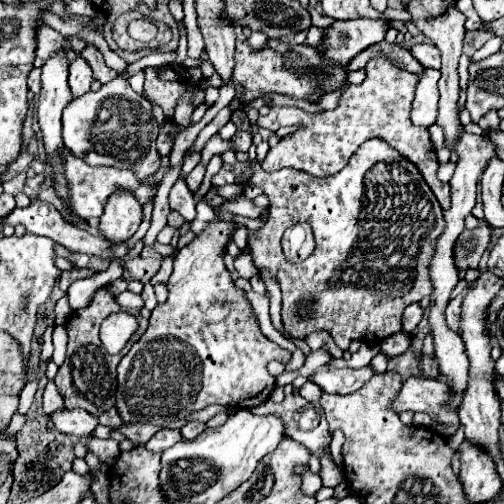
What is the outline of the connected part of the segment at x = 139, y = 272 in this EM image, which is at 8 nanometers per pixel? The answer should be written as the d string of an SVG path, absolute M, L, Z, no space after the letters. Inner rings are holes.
M136 256L136 258L130 258L126 260L122 266L124 266L124 272L122 272L122 280L130 282L130 280L140 280L142 284L148 284L150 278L160 270L160 264L162 264L162 256Z

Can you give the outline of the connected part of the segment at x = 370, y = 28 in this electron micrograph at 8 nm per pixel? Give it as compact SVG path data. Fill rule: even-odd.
M350 20L350 22L332 22L326 28L326 34L318 46L320 54L332 64L348 66L352 56L360 54L364 48L382 42L390 28L388 20Z

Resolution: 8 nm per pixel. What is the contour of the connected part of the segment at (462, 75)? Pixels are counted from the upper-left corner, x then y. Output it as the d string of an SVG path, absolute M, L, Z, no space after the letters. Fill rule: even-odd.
M462 54L458 64L458 74L459 74L459 86L463 90L467 89L468 86L468 67L470 64L470 58L467 57L465 54Z

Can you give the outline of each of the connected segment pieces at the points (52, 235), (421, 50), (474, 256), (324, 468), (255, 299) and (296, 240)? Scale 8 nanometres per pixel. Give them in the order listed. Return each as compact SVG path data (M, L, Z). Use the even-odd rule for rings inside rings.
M34 200L34 202L30 202L30 206L26 206L26 208L14 208L14 212L10 212L10 214L4 218L4 224L10 224L10 226L22 224L28 232L46 236L46 238L54 240L56 244L64 246L64 248L70 250L70 252L82 252L82 254L98 256L100 260L106 260L106 258L108 258L110 262L116 260L116 256L112 254L112 250L110 250L110 246L108 246L106 240L102 240L102 238L98 238L98 236L92 236L92 234L88 234L86 230L76 228L74 224L68 224L54 206L50 206L48 202L42 202L42 200Z
M416 44L412 46L412 56L416 56L416 60L426 66L426 68L440 68L440 54L438 48L432 44Z
M484 220L476 230L464 230L454 244L454 264L458 270L476 270L482 254L490 244L490 228Z
M324 456L324 460L320 460L320 478L322 478L322 486L330 486L330 488L334 488L344 480L340 468L330 460L330 456Z
M238 278L238 280L236 280L236 286L248 296L248 300L252 300L252 314L256 316L256 320L258 320L260 330L264 332L264 336L270 338L272 342L276 342L278 346L282 346L282 348L294 352L296 346L294 346L290 340L286 340L280 332L276 332L276 328L274 328L272 322L270 322L270 314L268 314L268 298L256 294L256 292L250 288L250 282L244 280L244 278Z
M296 224L284 232L282 238L284 256L290 262L302 262L306 260L314 250L314 238L308 224Z

